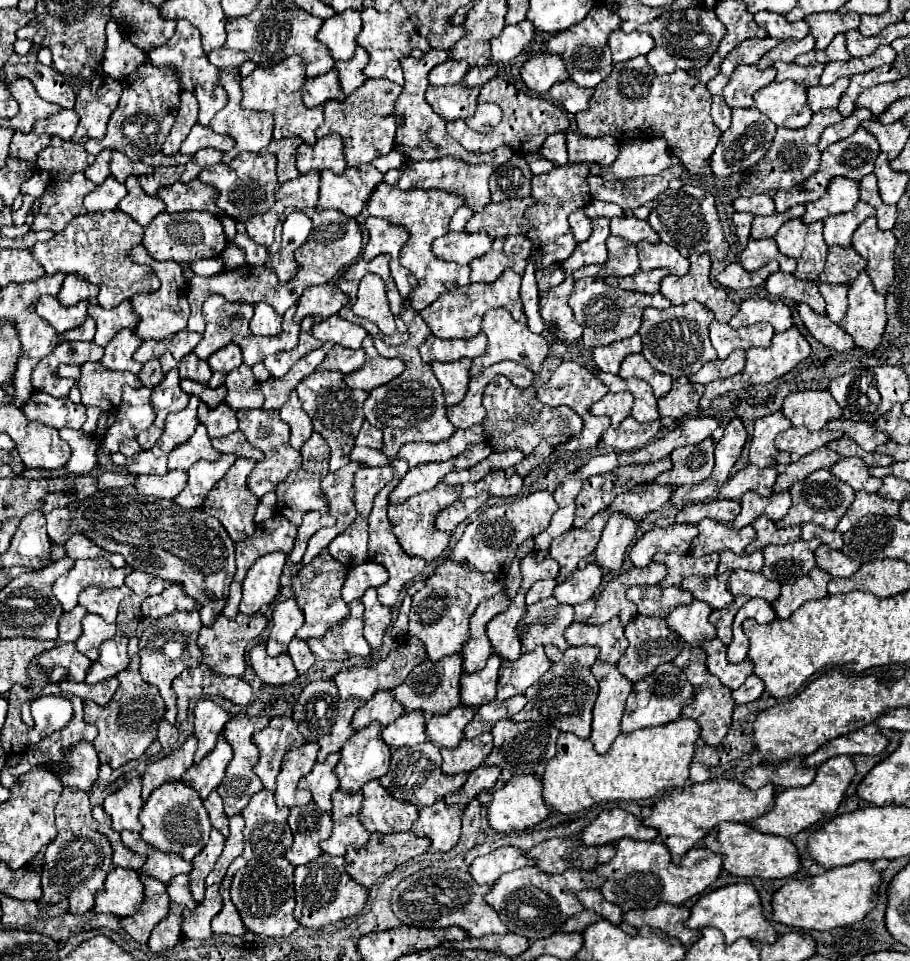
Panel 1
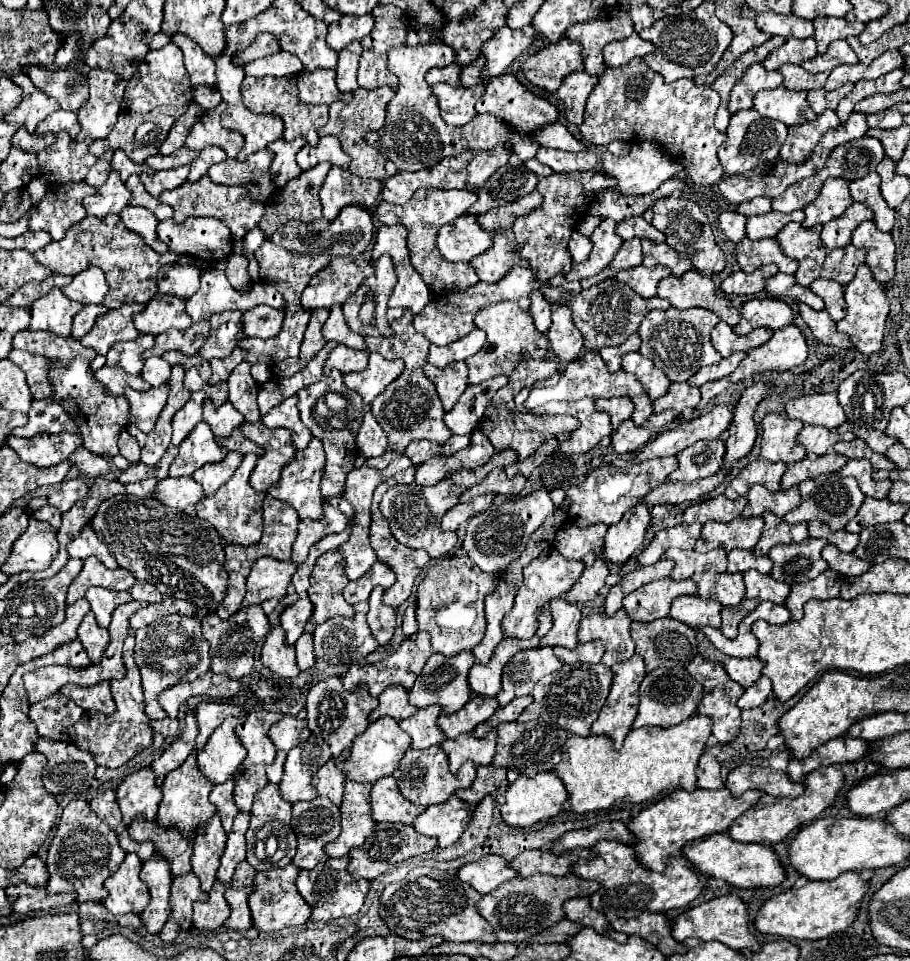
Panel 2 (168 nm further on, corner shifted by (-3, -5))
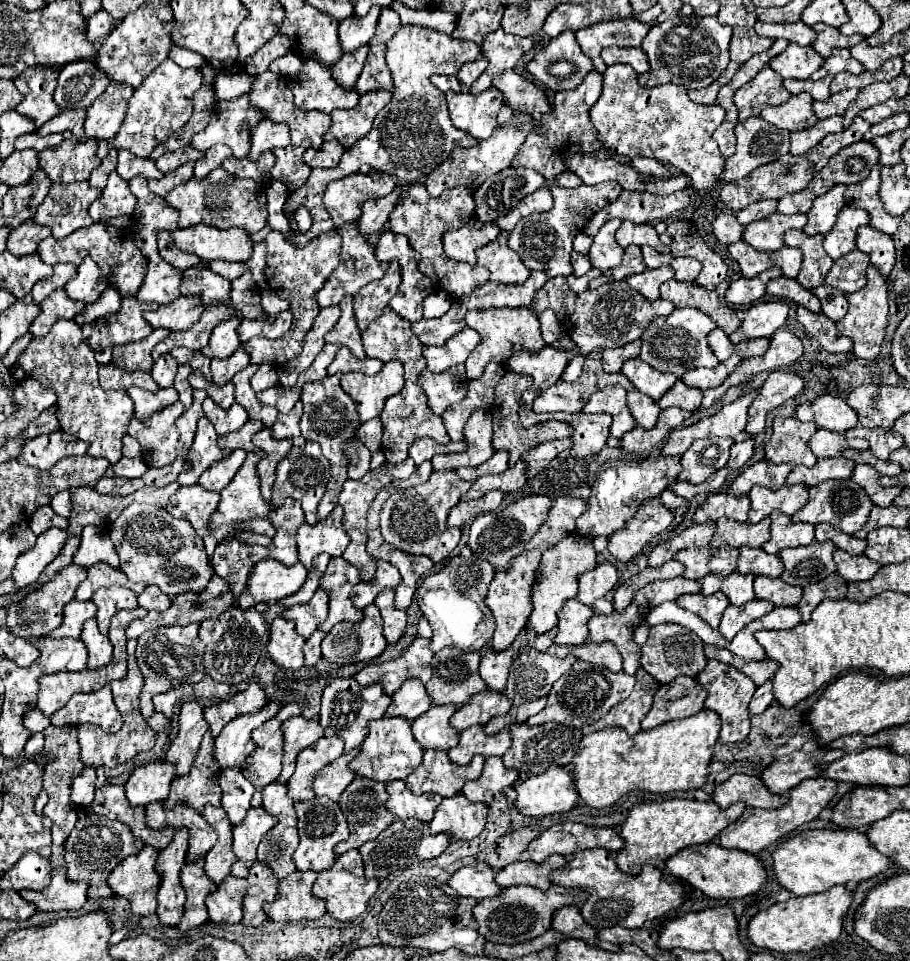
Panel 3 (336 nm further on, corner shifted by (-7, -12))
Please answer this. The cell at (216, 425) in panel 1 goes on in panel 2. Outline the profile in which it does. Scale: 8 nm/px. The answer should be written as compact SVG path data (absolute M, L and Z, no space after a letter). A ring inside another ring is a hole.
M209 399L203 401L203 421L211 425L211 431L219 437L229 437L239 423L243 423L243 415L227 401L219 409L211 405Z

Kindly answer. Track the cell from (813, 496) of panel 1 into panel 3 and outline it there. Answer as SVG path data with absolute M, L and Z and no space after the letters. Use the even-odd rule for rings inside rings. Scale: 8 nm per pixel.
M827 480L823 484L817 484L813 488L809 488L809 500L807 504L793 514L793 522L811 522L811 524L819 524L819 522L829 522L835 528L855 534L859 528L865 526L869 512L871 512L871 498L867 496L867 492L861 486L855 486L853 480Z

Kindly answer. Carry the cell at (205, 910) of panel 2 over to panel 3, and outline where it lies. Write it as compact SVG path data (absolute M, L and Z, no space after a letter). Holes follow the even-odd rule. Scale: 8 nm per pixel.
M227 876L215 892L207 896L207 912L213 922L241 922L243 918L243 896L247 892L247 880Z

